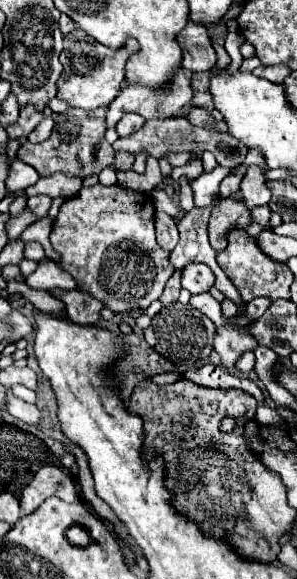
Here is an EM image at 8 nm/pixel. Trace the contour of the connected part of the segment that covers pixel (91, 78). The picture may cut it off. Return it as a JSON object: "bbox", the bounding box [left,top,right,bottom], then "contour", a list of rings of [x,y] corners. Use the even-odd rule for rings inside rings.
{"bbox":[57,30,139,110],"contour":[[[73,30],[71,34],[65,36],[65,48],[61,54],[61,62],[63,62],[63,74],[57,82],[57,98],[65,100],[69,106],[75,108],[83,108],[83,110],[97,110],[101,106],[109,106],[115,96],[121,90],[123,84],[123,68],[125,62],[137,52],[139,44],[135,40],[127,40],[125,46],[117,52],[109,50],[107,46],[99,44],[97,40],[93,40],[89,34],[85,34],[83,30]]]}

